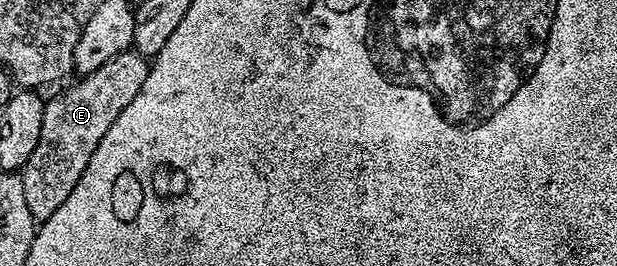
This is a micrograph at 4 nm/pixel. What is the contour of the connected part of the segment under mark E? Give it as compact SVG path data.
M119 53L110 63L102 63L98 71L81 76L80 82L70 86L65 93L47 98L38 147L34 147L34 155L30 155L22 170L26 207L30 207L30 215L38 223L50 219L50 215L66 203L70 191L78 187L78 179L82 179L82 171L86 171L86 163L90 163L98 143L102 143L102 135L110 131L114 119L118 119L118 115L130 107L134 95L142 91L149 68L149 58L141 53Z

